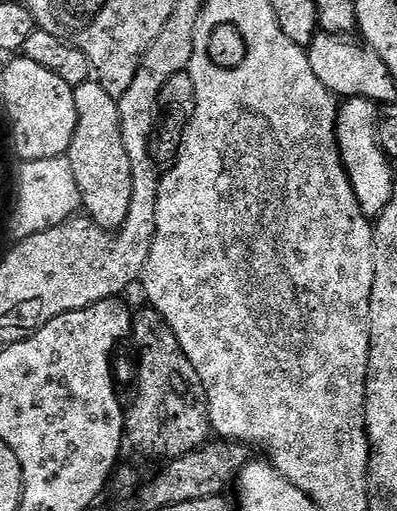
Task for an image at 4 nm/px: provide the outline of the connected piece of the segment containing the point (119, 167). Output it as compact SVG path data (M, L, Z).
M91 81L74 88L76 97L76 133L68 158L72 165L72 177L80 189L82 207L94 222L95 228L117 231L128 217L132 205L132 165L124 149L124 137L120 125L118 100L112 98L108 89Z

